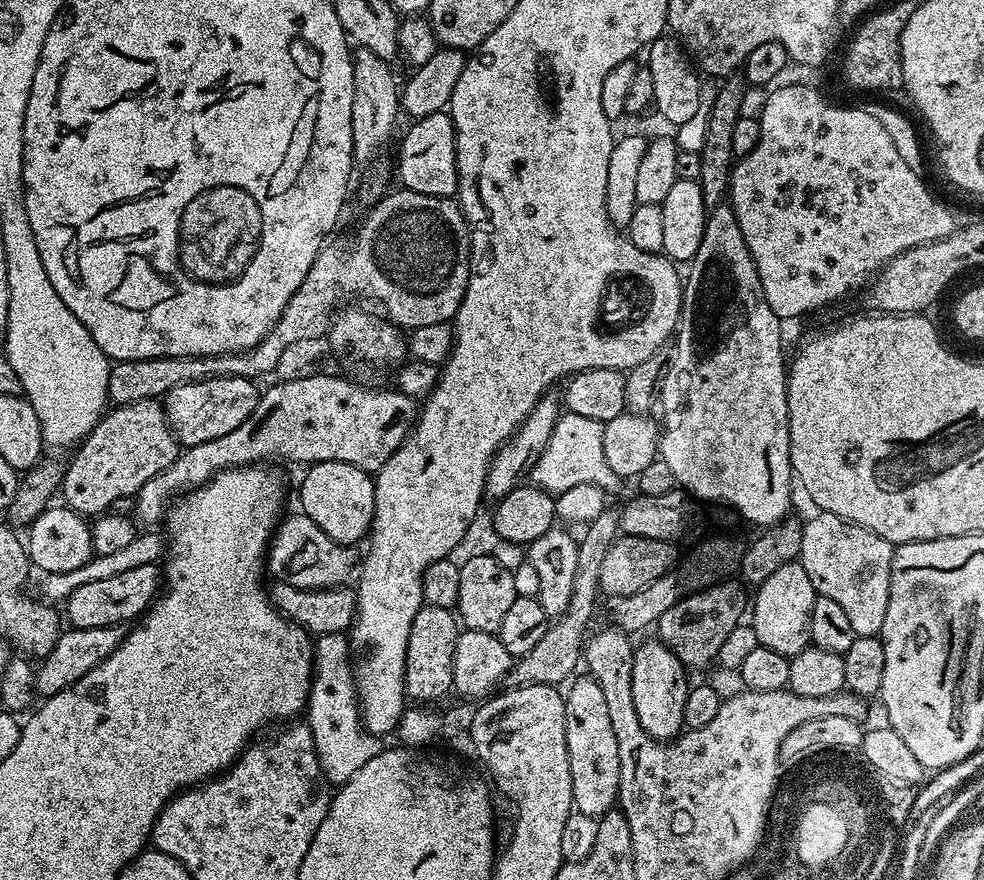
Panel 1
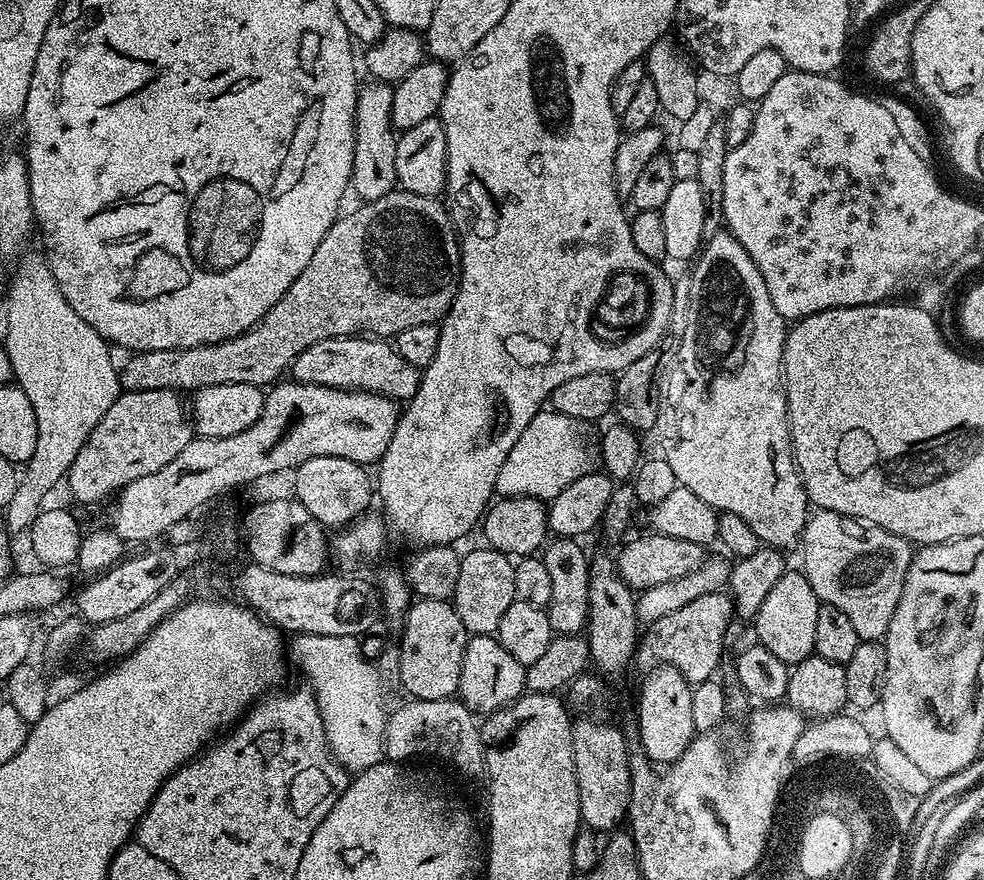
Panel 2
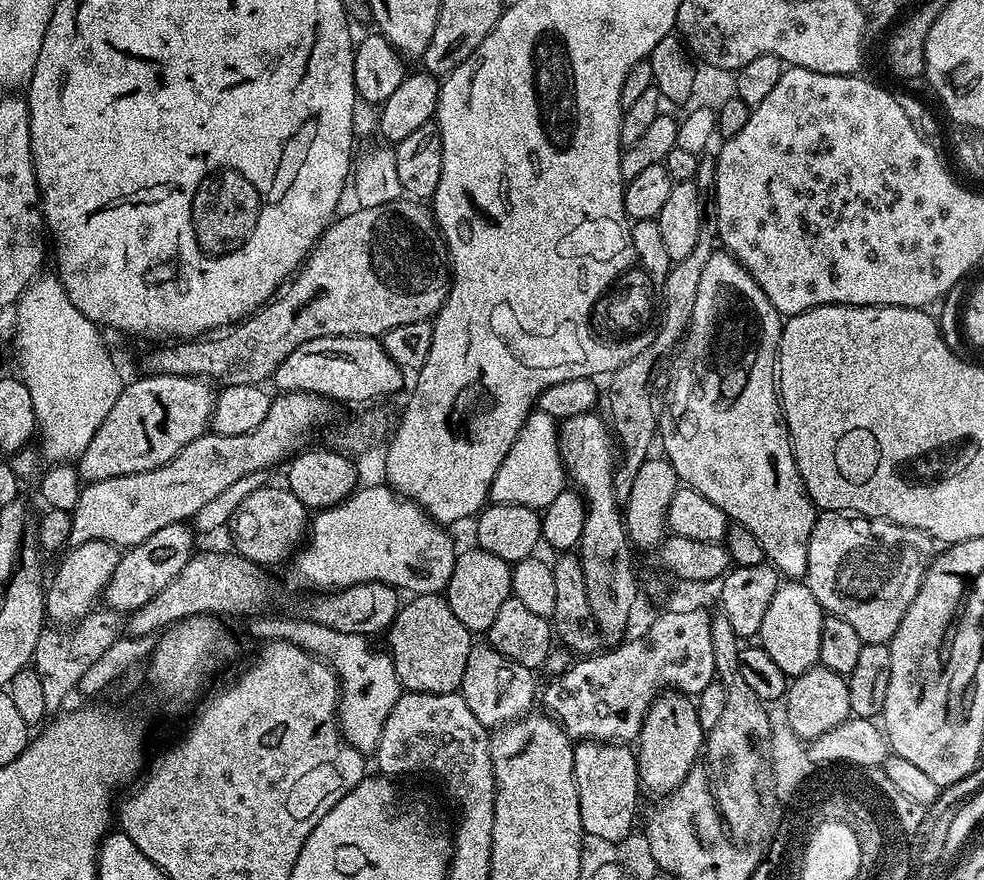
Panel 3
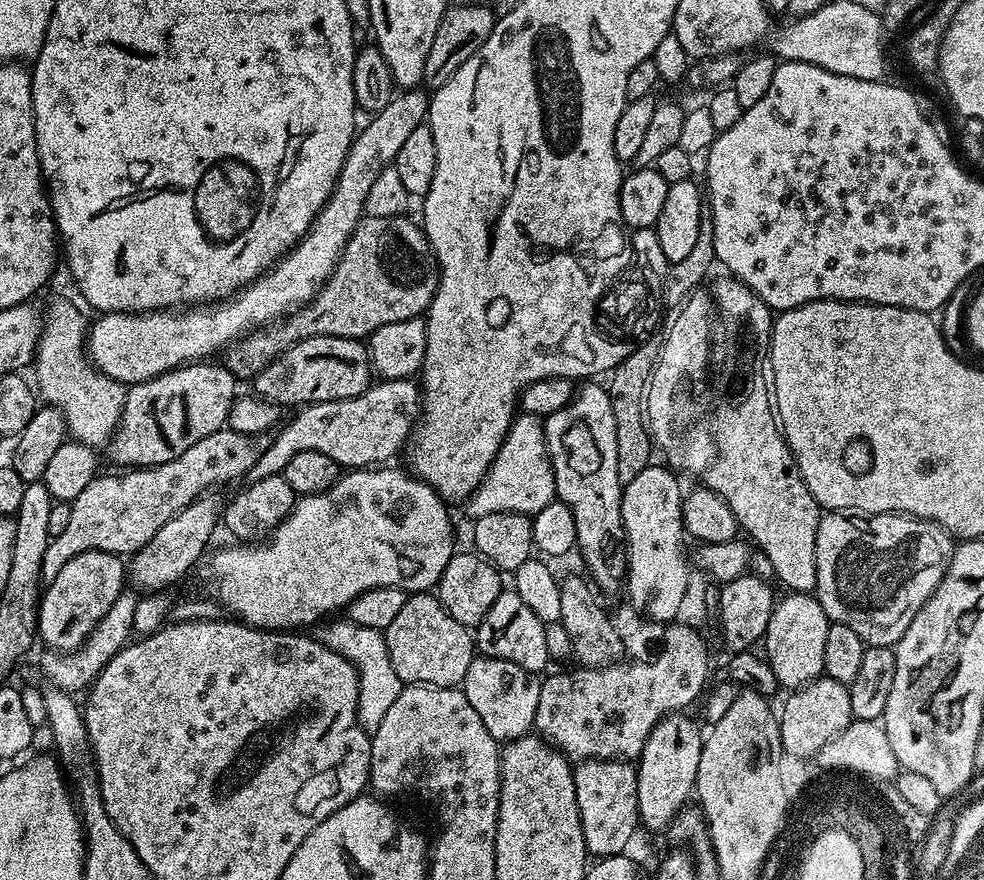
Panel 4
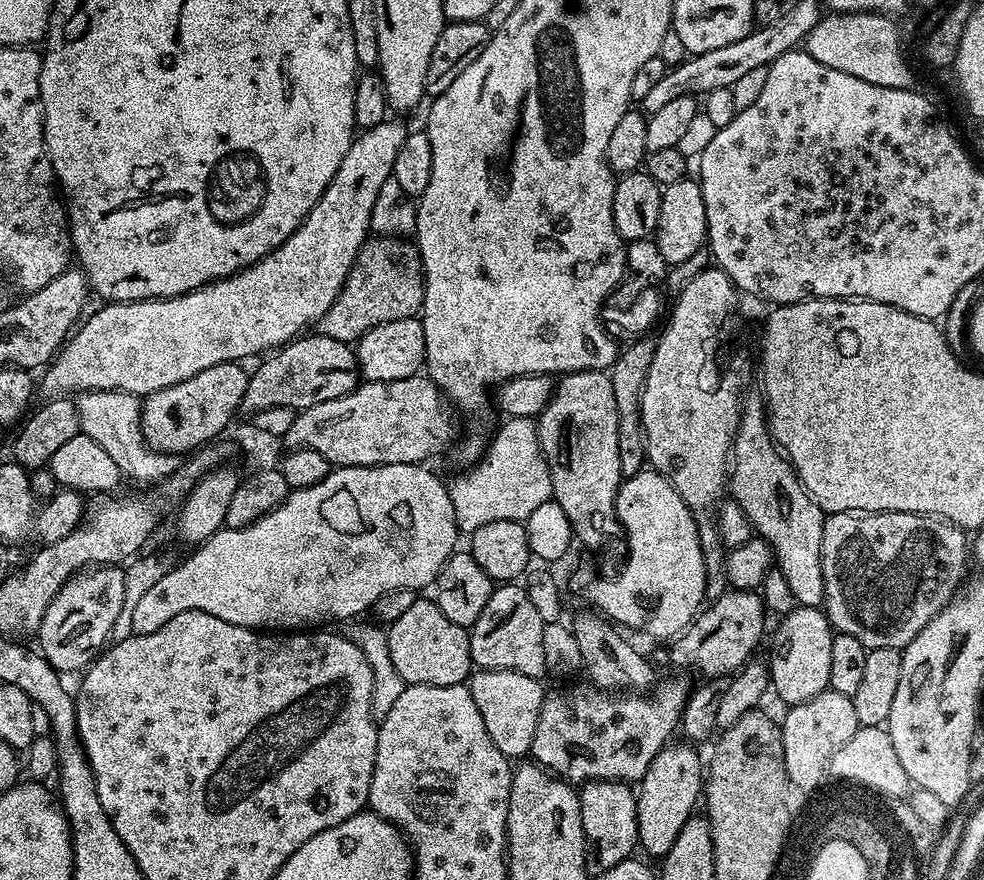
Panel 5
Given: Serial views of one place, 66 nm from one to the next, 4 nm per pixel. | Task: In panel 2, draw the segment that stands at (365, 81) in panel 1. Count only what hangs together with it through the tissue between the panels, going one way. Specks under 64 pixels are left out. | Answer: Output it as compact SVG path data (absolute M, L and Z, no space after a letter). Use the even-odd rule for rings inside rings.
M368 82L356 94L356 137L354 138L354 166L351 191L357 192L361 201L377 200L397 187L394 170L397 129L392 127L393 85Z

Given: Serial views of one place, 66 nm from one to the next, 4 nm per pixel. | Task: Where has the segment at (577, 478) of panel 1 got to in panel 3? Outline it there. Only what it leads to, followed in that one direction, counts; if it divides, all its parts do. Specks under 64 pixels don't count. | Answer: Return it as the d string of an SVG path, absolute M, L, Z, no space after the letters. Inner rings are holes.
M533 410L526 418L522 430L518 430L518 438L514 438L514 446L510 446L506 458L502 458L502 466L498 466L498 474L494 474L494 482L488 491L491 503L513 504L543 510L546 506L550 506L550 502L554 502L554 498L558 498L558 494L565 491L565 488L566 473L564 464L560 461L558 421L550 418L550 414L542 414L538 410Z

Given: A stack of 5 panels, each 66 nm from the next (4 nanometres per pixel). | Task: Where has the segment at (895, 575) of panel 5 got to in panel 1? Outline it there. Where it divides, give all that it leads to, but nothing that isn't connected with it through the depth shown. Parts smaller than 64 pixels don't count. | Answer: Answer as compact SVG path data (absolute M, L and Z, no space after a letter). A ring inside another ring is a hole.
M817 511L812 521L803 525L801 550L798 562L810 574L817 596L831 598L842 606L846 619L854 625L857 636L879 636L882 621L886 619L886 602L890 602L890 574L892 573L892 553L894 546L886 542L870 529L858 526L829 512Z

